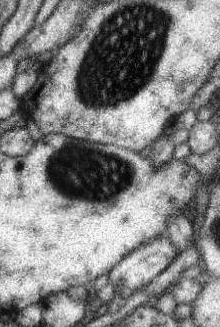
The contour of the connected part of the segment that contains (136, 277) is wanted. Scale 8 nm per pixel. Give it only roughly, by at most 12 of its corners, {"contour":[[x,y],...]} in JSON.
{"contour":[[166,234],[143,241],[109,273],[133,291],[179,257]]}

